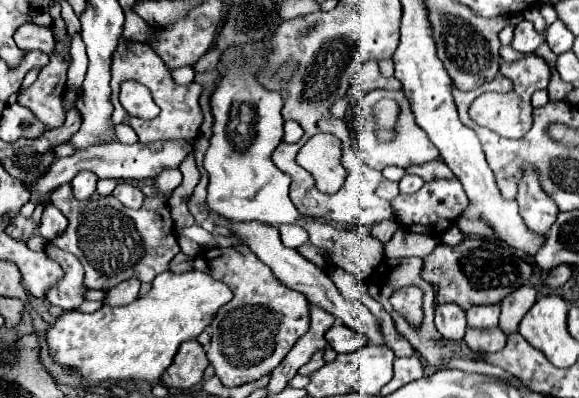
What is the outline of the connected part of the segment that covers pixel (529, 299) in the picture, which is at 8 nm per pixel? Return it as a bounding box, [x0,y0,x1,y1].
[499,284,537,334]

